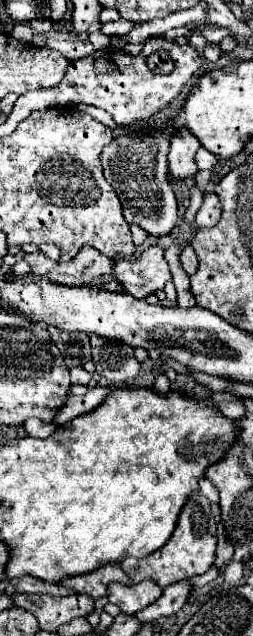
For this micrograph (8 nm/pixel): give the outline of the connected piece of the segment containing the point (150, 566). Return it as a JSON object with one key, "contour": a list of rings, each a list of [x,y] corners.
{"contour":[[[194,492],[178,518],[178,526],[172,538],[160,550],[148,554],[142,560],[127,557],[121,563],[121,568],[130,576],[132,582],[152,580],[158,582],[158,586],[170,586],[174,582],[204,574],[214,564],[214,552],[216,552],[216,522],[210,512],[210,502],[200,492]]]}

